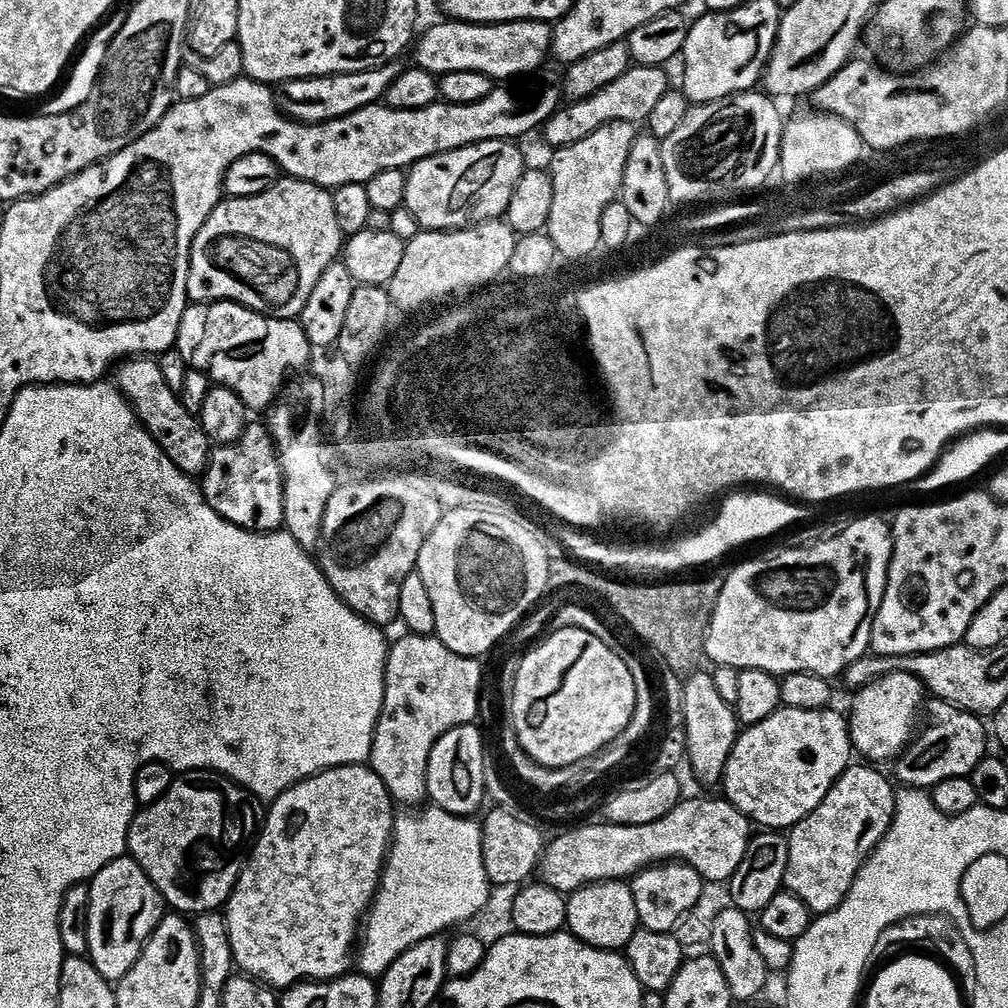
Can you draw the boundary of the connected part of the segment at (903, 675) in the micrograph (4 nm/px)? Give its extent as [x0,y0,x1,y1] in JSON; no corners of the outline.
[850,672,926,762]

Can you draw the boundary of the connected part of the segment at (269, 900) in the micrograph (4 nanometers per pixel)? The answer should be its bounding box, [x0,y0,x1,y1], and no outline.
[224,764,397,990]

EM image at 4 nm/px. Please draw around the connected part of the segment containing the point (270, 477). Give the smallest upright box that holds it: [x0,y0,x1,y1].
[202,423,284,532]

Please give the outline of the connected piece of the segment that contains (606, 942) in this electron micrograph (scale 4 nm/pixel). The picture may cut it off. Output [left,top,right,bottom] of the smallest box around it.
[567,880,641,952]

